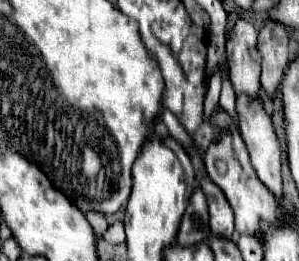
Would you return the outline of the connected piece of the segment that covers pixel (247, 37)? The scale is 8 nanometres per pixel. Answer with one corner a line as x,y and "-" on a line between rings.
238,19
228,33
228,61
236,93
258,97
260,89
260,55
256,49
258,31
246,19

